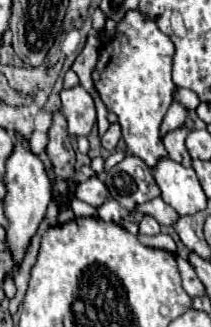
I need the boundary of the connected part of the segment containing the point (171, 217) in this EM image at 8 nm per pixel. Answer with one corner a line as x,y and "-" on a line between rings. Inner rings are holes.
154,198
150,202
144,202
138,206
140,208
140,214
150,214
154,216
160,224
166,224
166,226
172,226
174,220
178,218
178,214
162,200
162,198

